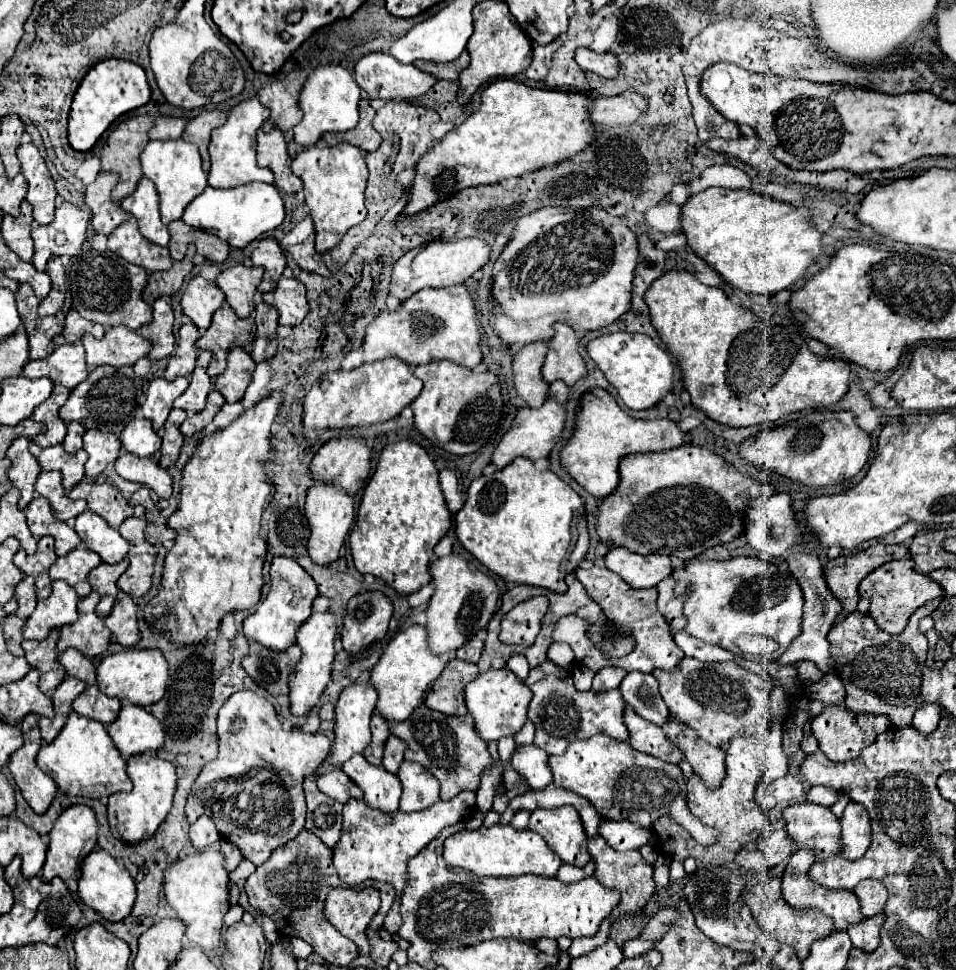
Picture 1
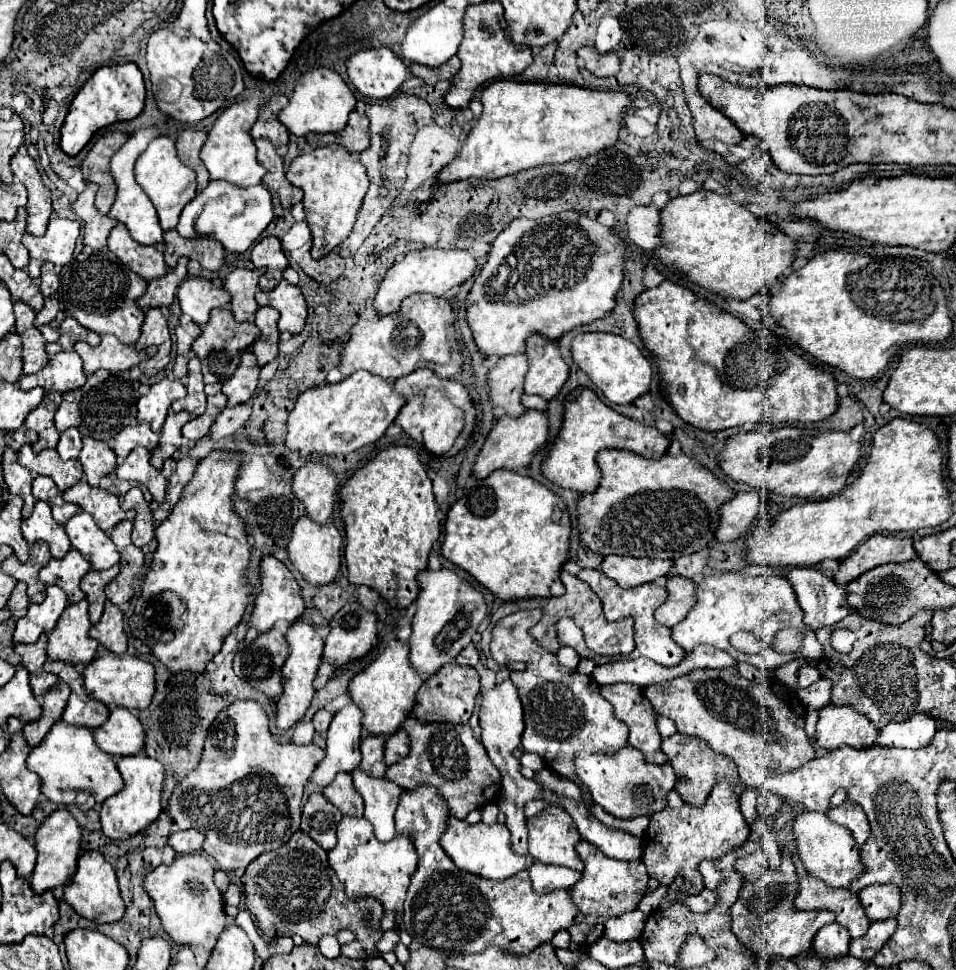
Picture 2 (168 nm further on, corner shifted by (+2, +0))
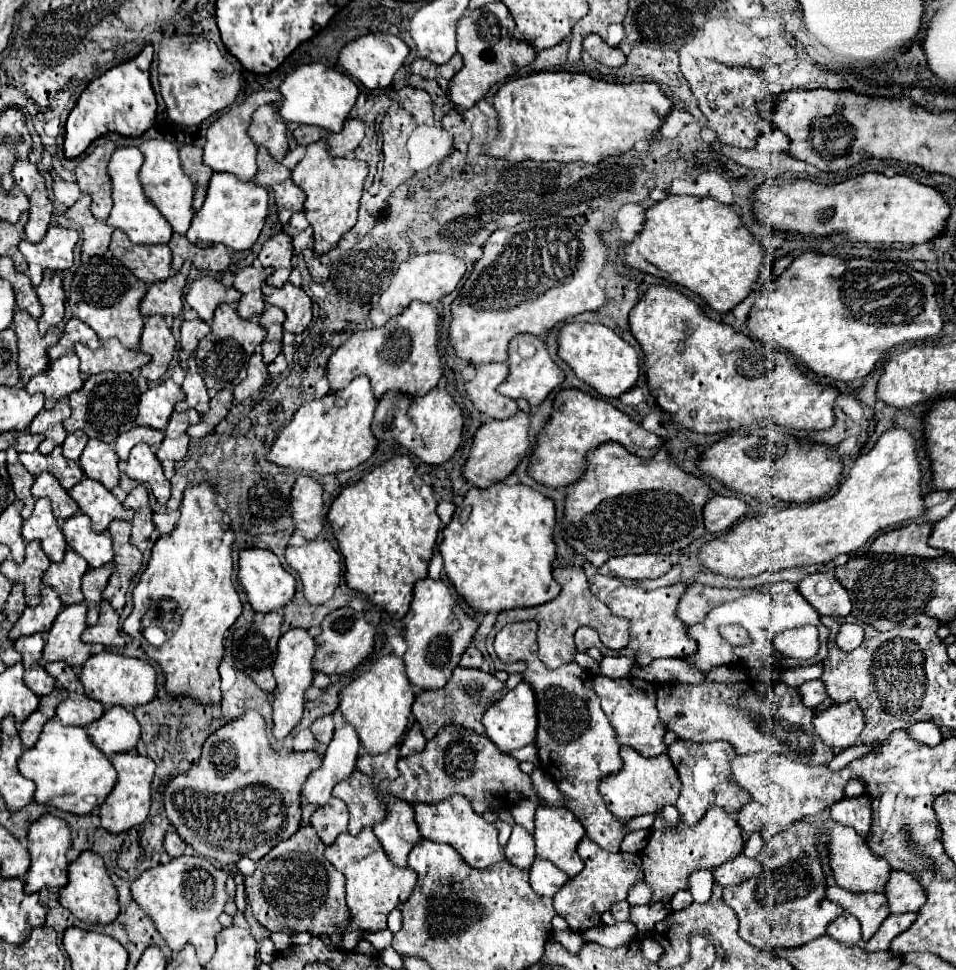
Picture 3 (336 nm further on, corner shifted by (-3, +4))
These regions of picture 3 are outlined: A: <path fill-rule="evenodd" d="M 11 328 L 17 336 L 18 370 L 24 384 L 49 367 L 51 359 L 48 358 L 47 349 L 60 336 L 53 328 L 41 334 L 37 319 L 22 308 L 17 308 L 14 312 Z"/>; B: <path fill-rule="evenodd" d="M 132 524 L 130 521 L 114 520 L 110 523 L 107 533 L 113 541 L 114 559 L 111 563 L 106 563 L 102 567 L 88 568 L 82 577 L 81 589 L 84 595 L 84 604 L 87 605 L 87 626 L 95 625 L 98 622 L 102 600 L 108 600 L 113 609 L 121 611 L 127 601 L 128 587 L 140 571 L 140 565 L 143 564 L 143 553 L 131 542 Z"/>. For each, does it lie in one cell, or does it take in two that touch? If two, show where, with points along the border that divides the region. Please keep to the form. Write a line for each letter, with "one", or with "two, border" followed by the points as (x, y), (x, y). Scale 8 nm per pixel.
A: one
B: two, border (113, 562), (112, 572), (102, 591), (103, 599)

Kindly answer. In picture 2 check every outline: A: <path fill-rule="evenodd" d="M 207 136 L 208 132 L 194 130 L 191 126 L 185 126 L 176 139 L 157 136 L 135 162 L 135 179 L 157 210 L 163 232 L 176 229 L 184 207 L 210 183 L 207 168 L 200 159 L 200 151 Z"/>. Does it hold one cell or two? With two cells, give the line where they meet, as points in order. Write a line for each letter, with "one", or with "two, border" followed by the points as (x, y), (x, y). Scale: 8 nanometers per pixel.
A: two, border (175, 139), (176, 155), (195, 173), (196, 193)

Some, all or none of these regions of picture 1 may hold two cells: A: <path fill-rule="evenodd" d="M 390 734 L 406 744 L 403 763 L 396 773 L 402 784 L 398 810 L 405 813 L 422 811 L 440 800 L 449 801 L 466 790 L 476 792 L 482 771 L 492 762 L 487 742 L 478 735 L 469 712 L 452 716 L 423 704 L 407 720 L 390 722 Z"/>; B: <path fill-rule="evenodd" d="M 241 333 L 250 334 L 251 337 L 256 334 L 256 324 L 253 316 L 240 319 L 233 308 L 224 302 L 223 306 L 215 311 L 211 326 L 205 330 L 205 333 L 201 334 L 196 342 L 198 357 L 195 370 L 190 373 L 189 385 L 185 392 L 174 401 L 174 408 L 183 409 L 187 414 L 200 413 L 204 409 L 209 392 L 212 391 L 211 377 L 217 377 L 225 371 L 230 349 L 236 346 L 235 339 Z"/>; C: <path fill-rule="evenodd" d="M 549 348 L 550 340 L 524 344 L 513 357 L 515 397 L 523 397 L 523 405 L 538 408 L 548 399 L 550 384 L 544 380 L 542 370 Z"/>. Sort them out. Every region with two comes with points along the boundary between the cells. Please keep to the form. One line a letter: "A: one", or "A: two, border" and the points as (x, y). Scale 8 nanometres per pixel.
A: two, border (404, 759), (419, 762), (438, 781), (440, 799)
B: two, border (198, 350), (206, 349), (211, 354), (206, 367), (206, 373), (210, 377)
C: one

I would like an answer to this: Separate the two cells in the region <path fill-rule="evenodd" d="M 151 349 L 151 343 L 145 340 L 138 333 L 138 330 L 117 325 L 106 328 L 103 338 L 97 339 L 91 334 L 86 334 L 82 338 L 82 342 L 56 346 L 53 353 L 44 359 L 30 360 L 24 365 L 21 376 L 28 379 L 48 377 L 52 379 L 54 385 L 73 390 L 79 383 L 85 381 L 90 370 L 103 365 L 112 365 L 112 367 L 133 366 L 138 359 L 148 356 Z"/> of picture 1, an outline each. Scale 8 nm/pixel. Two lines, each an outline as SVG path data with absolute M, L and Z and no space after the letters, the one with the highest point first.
M117 325L106 328L103 338L92 337L91 334L86 334L82 338L84 345L86 363L88 370L96 369L103 365L112 365L112 367L133 366L138 359L141 359L151 352L151 343L145 340L138 330L128 329L125 326Z
M82 342L58 345L44 359L30 360L24 365L21 376L28 379L48 377L54 385L73 390L85 381L90 370Z

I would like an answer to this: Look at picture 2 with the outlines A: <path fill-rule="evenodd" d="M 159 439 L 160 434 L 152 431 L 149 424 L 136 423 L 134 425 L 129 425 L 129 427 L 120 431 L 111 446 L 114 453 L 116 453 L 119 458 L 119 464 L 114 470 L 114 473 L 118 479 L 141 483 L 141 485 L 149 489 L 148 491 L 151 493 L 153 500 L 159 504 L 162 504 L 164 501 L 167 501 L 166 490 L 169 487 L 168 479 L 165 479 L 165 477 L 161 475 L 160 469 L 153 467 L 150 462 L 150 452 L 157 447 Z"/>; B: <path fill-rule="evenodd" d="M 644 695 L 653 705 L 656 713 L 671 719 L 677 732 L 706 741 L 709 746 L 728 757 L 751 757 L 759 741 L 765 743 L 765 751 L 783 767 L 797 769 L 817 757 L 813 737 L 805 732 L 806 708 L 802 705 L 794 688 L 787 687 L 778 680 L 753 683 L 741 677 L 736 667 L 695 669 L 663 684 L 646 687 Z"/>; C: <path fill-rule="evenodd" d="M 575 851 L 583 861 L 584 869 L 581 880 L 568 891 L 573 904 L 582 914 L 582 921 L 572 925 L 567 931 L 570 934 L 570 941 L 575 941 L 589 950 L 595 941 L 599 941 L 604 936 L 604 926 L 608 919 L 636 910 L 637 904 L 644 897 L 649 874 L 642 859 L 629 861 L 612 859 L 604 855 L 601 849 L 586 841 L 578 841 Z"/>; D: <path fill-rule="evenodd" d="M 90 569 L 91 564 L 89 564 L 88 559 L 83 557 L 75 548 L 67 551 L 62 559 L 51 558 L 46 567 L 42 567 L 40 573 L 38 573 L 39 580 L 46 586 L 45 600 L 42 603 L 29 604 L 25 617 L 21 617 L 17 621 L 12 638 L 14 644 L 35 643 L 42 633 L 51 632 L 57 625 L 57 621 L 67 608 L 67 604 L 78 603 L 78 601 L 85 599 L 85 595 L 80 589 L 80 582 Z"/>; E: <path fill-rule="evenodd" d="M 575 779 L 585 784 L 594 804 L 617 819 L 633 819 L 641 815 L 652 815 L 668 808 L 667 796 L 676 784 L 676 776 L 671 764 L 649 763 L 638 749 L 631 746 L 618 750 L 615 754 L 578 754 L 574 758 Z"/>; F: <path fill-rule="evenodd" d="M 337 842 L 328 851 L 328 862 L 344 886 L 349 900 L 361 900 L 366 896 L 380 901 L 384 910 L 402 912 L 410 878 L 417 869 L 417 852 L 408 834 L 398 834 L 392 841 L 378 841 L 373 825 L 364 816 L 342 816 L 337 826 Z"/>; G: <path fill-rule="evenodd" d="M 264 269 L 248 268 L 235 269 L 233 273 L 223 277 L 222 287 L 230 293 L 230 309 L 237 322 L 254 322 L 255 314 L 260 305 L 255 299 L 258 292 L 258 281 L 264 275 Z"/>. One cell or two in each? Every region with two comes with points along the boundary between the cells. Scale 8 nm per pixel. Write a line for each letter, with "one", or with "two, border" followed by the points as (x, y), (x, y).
A: two, border (150, 451), (144, 446), (137, 446), (119, 461)
B: one
C: one
D: two, border (46, 586), (58, 586), (66, 596), (68, 603)
E: one
F: one
G: one

